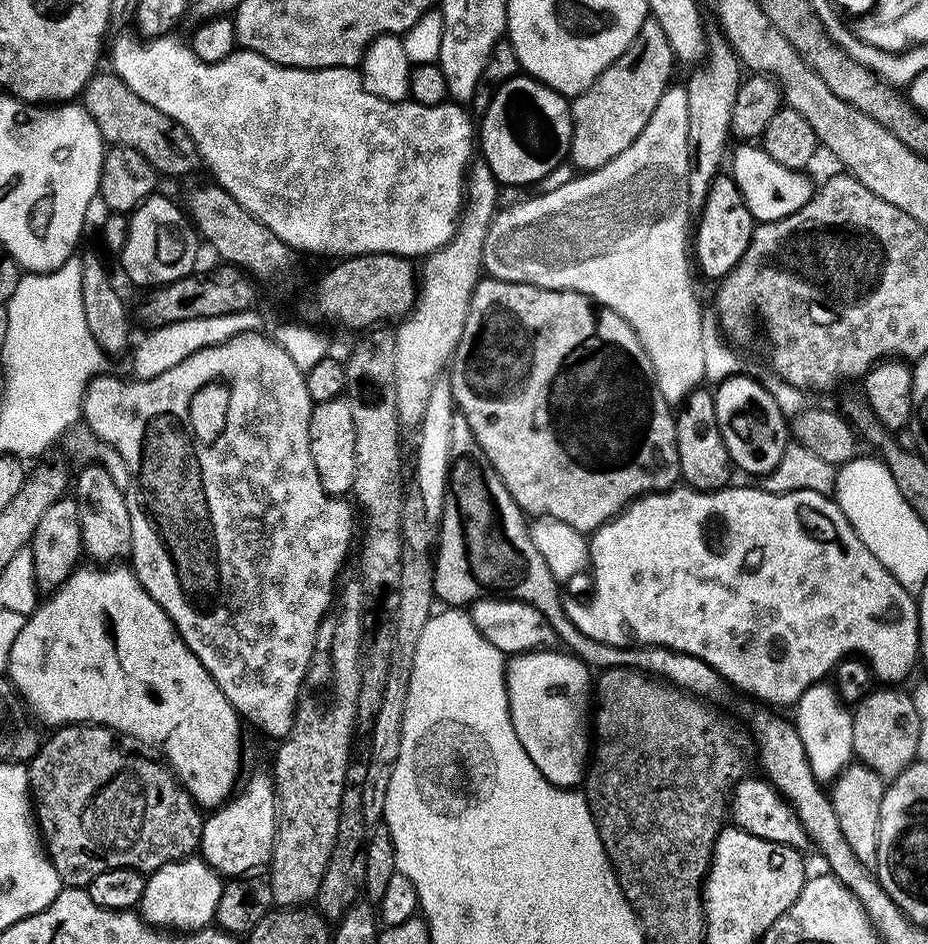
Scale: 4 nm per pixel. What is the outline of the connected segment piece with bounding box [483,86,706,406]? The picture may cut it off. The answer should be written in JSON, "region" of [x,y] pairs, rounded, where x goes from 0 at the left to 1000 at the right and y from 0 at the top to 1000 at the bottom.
{"region":[[[722,91],[713,100],[709,112],[705,112],[705,121],[700,121],[700,129],[688,142],[688,146],[666,167],[653,172],[639,182],[621,184],[617,191],[612,191],[609,195],[603,195],[600,199],[595,199],[592,203],[586,203],[583,208],[573,208],[570,212],[565,212],[561,216],[556,216],[553,220],[536,224],[530,232],[530,237],[526,240],[524,256],[522,257],[522,282],[520,287],[532,297],[548,297],[550,299],[563,299],[571,303],[580,303],[588,307],[610,307],[611,309],[622,309],[633,314],[635,318],[643,323],[662,328],[676,341],[688,354],[696,375],[700,379],[703,390],[720,390],[720,398],[711,394],[709,403],[720,403],[720,411],[712,415],[720,423],[721,429],[728,430],[733,426],[728,419],[724,419],[724,411],[737,411],[733,403],[746,403],[749,411],[755,410],[760,406],[760,372],[756,369],[756,339],[759,331],[754,326],[754,318],[750,315],[750,305],[746,302],[747,281],[744,279],[744,239],[741,244],[741,217],[740,201],[740,146],[742,145],[742,109],[740,108],[740,95],[737,91]]]}

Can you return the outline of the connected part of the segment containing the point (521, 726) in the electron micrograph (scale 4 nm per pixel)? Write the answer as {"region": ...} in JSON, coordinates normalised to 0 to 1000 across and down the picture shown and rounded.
{"region":[[[577,689],[553,694],[551,698],[546,700],[543,721],[547,728],[547,751],[550,752],[550,761],[554,769],[554,778],[558,778],[558,786],[563,786],[563,794],[567,794],[567,799],[571,799],[571,807],[575,807],[575,811],[580,811],[584,824],[593,827],[598,835],[616,837],[622,833],[628,832],[629,823],[636,808],[636,743],[640,737],[640,716],[629,700],[622,699],[620,695],[613,693],[611,690],[597,690],[598,689]]]}

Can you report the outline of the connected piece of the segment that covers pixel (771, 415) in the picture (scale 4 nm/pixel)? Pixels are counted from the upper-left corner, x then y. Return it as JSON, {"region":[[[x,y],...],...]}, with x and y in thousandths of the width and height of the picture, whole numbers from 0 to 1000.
{"region":[[[805,396],[789,398],[770,412],[774,451],[782,464],[782,477],[790,493],[802,500],[830,501],[835,498],[851,469],[851,449],[829,414]]]}

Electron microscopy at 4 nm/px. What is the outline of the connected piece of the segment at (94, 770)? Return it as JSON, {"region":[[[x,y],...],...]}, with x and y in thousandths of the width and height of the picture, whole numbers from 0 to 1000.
{"region":[[[83,765],[77,769],[61,770],[56,775],[57,780],[46,785],[43,792],[29,806],[30,834],[37,853],[37,863],[41,870],[43,885],[46,889],[48,899],[54,912],[54,919],[65,927],[65,936],[74,941],[91,941],[99,931],[106,929],[111,923],[123,922],[124,919],[143,919],[144,923],[154,926],[168,924],[175,917],[183,913],[202,911],[214,899],[218,879],[220,878],[221,865],[217,857],[202,837],[194,832],[193,826],[185,821],[184,817],[171,804],[158,805],[155,801],[145,801],[142,797],[129,792],[126,776],[115,769]]]}

